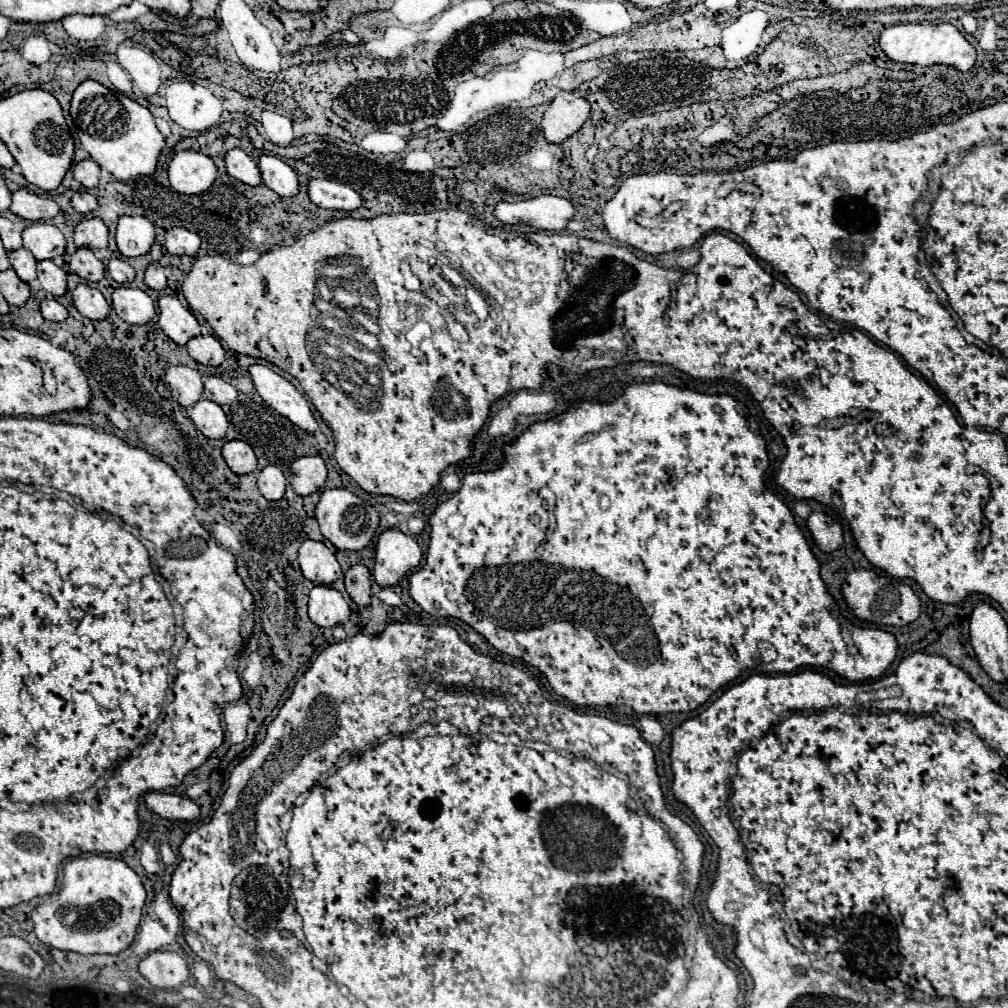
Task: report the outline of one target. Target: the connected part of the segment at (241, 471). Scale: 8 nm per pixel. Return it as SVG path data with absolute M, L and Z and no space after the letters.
M225 441L223 445L223 459L227 461L229 469L237 475L245 475L255 471L257 457L253 453L253 447L245 441Z

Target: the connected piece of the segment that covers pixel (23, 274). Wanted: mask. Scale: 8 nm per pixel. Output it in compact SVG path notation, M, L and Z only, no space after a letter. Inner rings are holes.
M19 249L19 251L9 251L9 261L15 269L15 273L25 281L33 281L37 277L37 259L31 255L31 251L27 249Z

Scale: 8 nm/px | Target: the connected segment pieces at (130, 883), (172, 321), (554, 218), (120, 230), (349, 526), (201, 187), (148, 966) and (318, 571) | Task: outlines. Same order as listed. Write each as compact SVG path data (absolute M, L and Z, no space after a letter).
M105 855L75 857L63 867L61 891L51 899L51 905L33 909L31 921L35 935L49 947L81 955L119 953L135 939L145 897L147 891L139 875L125 861Z
M173 295L159 297L159 327L177 345L185 345L191 337L197 337L201 333L201 327L191 309L187 309Z
M539 195L535 199L517 203L499 203L495 215L503 223L523 223L545 231L563 231L575 215L575 207L569 199L555 195Z
M123 215L117 223L115 241L123 257L139 257L149 251L155 241L155 227L145 217Z
M327 489L327 491L323 491L321 499L317 503L315 517L319 521L323 537L329 539L341 551L359 551L359 549L363 549L373 539L375 529L379 527L377 511L373 507L367 507L357 495L353 495L347 489Z
M193 149L179 151L169 163L169 181L177 193L197 195L211 187L217 177L217 167L211 157Z
M155 951L139 963L139 973L159 989L179 989L187 977L187 961L179 953Z
M303 541L299 547L299 567L305 579L315 585L329 585L343 575L335 553L321 541Z

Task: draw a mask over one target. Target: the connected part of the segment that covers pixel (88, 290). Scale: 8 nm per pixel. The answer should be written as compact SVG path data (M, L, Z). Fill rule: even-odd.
M77 285L75 291L73 291L73 303L75 303L75 309L91 319L91 321L97 321L97 319L105 319L107 313L111 311L109 303L105 301L103 293L97 289L97 287L91 287L91 285Z

